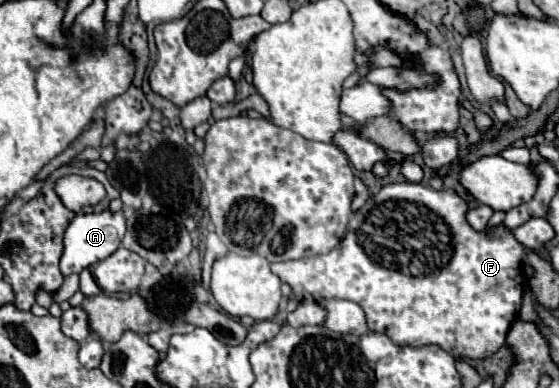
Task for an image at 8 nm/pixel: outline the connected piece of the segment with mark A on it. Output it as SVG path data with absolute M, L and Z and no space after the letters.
M104 209L100 213L78 215L70 223L70 227L66 229L66 235L64 235L64 255L62 255L62 261L60 261L62 275L68 277L70 273L80 273L82 269L90 267L92 263L100 263L102 259L112 255L120 247L124 233L126 233L124 209L120 209L116 213L112 213L110 209Z

